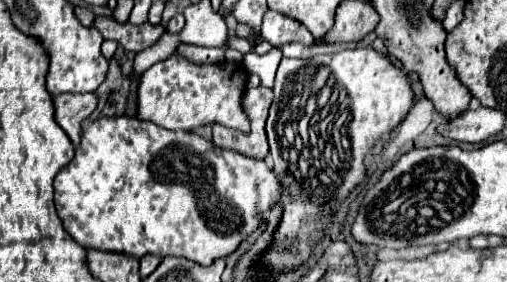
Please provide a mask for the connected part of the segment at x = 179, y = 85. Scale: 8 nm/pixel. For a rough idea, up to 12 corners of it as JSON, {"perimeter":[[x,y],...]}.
{"perimeter":[[242,64],[148,68],[138,118],[168,130],[208,122],[248,132]]}

